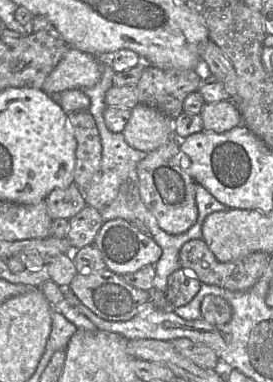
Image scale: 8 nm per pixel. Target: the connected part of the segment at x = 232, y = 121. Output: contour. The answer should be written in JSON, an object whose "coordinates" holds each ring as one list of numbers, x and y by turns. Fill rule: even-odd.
{"coordinates":[[232,100,205,103,200,116,204,131,225,133,242,123,240,112]]}

